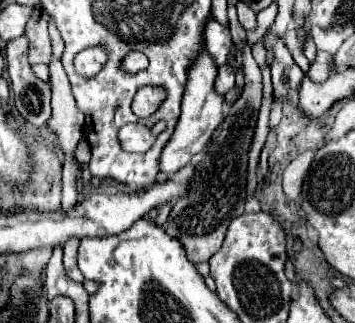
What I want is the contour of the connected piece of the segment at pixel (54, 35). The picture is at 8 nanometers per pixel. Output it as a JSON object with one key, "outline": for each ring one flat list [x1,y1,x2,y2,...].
{"outline":[[53,22,49,24,49,34,51,34,51,40,53,40,53,56,55,56,57,60,61,60,61,56,63,56,63,40,61,40,59,30,55,28]]}

